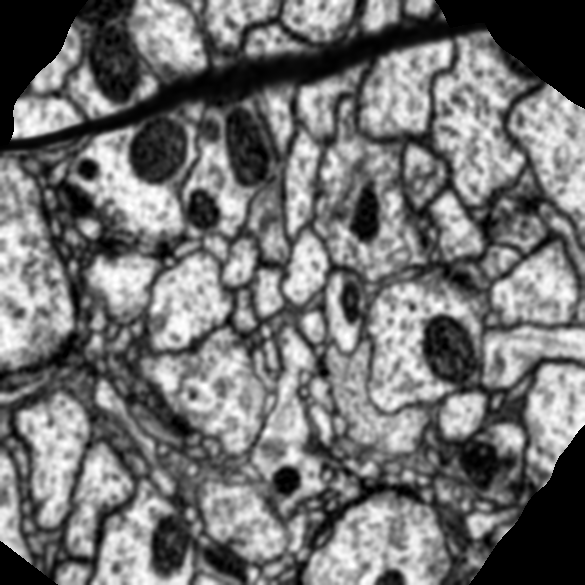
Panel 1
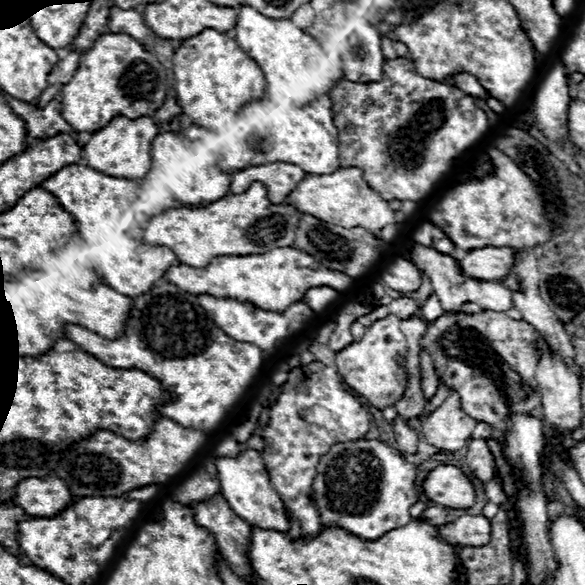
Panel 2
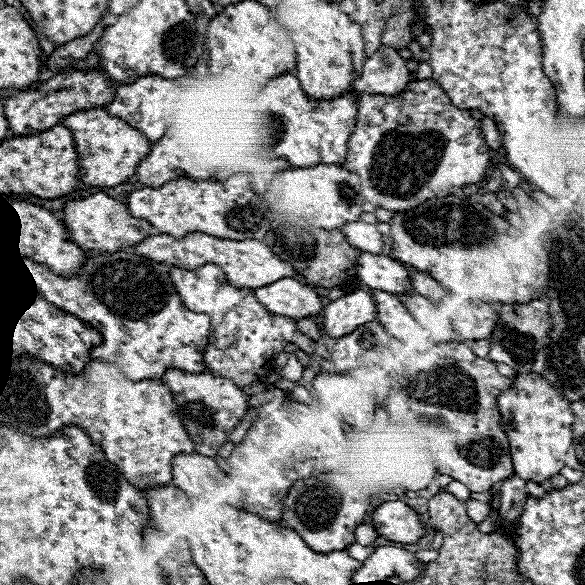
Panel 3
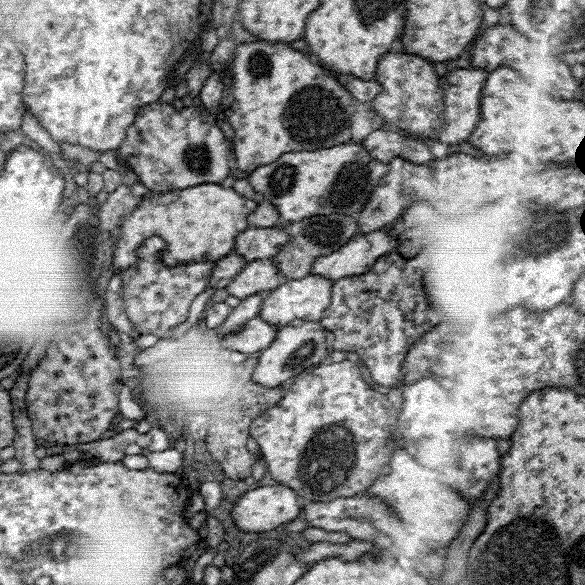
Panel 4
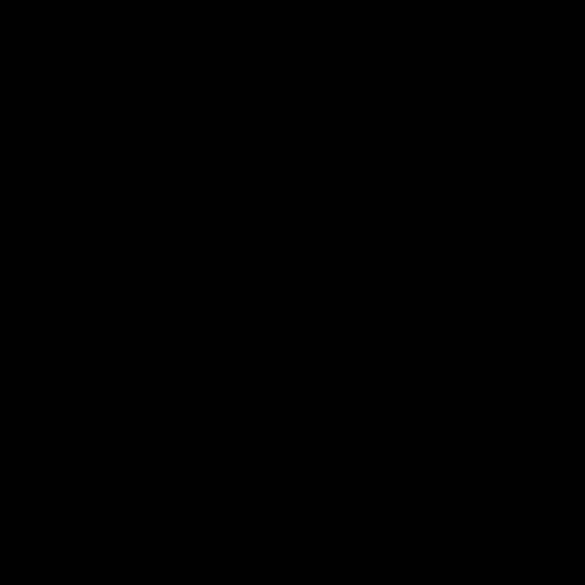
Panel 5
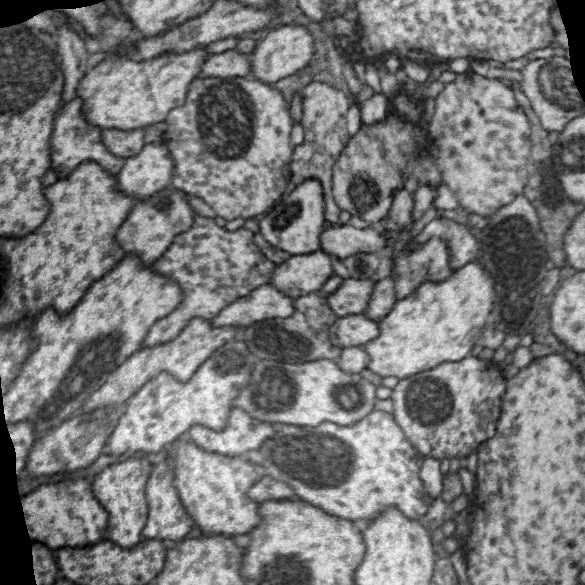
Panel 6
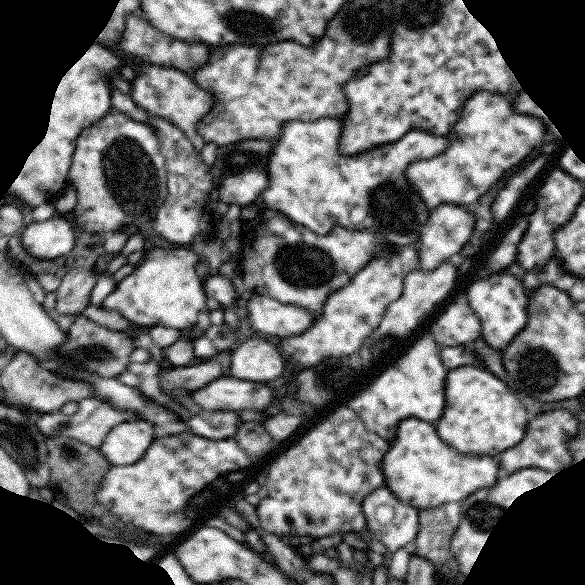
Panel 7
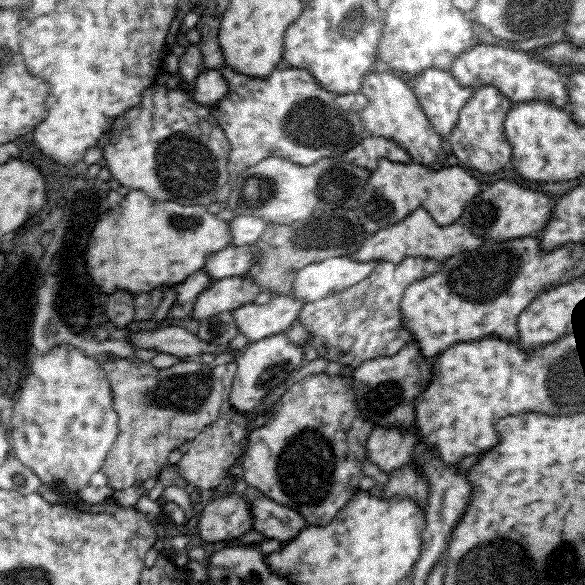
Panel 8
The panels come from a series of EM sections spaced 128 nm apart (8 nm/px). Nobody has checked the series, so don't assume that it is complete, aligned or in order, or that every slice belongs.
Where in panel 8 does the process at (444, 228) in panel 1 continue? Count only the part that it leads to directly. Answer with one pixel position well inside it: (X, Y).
(389, 449)

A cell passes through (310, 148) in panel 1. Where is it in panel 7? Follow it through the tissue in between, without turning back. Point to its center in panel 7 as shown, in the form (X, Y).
(266, 316)

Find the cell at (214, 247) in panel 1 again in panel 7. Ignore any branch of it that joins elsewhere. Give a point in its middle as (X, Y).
(281, 427)

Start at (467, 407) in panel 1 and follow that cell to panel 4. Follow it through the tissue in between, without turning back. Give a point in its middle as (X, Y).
(266, 507)

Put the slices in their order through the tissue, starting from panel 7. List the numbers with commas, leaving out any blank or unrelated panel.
7, 2, 3, 8, 6, 4, 1

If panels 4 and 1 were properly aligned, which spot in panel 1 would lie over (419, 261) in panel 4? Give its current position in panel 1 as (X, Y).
(343, 154)

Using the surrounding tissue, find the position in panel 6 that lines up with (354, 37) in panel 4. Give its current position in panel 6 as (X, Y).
(295, 545)

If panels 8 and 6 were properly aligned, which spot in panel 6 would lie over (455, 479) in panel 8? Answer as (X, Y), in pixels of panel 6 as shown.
(81, 143)

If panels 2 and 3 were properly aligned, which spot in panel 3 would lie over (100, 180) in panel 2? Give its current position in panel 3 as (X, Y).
(125, 136)

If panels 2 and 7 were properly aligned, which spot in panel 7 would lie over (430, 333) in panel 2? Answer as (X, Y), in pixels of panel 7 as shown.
(146, 341)

